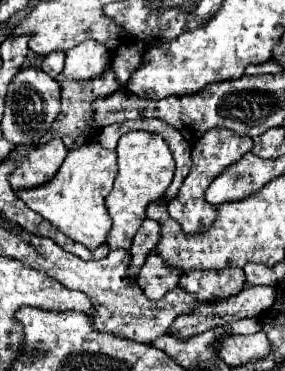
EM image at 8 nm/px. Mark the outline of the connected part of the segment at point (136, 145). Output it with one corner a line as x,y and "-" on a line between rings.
127,132
119,138
117,144
117,164
119,172
113,184
111,194
105,198
105,206
113,220
113,228
109,232
107,244
109,248
131,248
133,236
137,234
139,226
147,218
147,206
159,200
165,190
169,188
175,172
173,154
167,148
167,142
153,132

